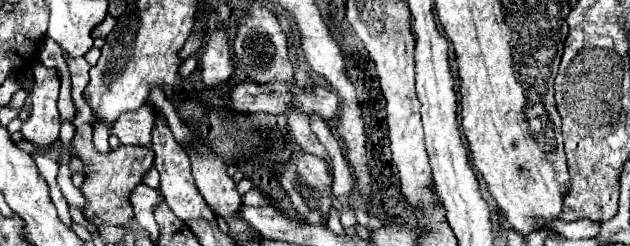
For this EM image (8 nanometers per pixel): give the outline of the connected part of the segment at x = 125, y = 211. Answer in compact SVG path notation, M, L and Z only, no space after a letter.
M64 54L64 60L68 62L68 70L70 70L70 78L72 78L72 92L74 92L74 104L78 108L76 114L76 136L72 140L72 156L82 160L84 164L84 182L80 186L82 196L88 200L88 206L84 208L84 216L86 220L90 220L92 224L102 224L102 222L110 222L110 224L126 224L128 220L132 220L132 208L128 204L128 196L132 192L132 188L136 188L136 184L142 182L142 176L152 168L152 150L144 148L144 146L132 146L121 144L116 150L110 150L108 154L100 154L96 152L94 144L92 144L92 110L90 106L84 102L82 92L88 86L88 70L90 64L84 58L70 58Z

